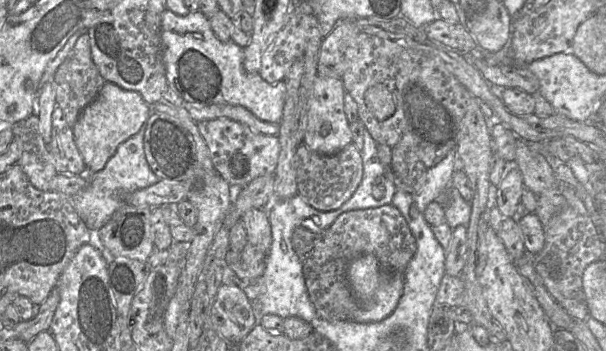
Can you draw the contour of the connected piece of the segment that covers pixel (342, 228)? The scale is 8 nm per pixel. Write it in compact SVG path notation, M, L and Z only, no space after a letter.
M393 204L344 212L320 233L297 227L292 246L303 266L309 299L317 315L329 322L350 320L357 308L346 276L347 267L355 258L372 254L385 271L403 273L416 252L416 240L407 221Z

